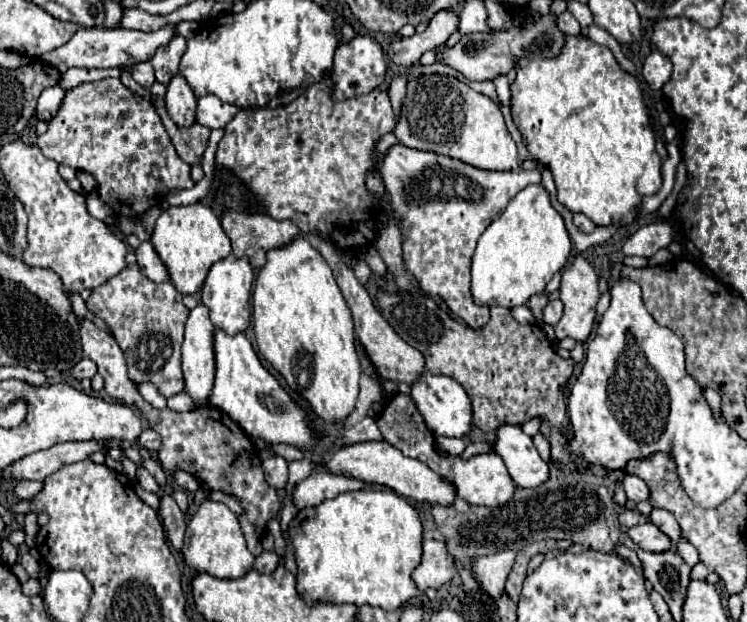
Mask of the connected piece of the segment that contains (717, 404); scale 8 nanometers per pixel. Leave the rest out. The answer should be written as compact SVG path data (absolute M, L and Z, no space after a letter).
M703 388L703 394L705 394L705 398L707 398L707 404L717 412L715 418L721 418L721 412L719 412L719 408L721 408L721 398L719 398L719 394L717 394L715 390L711 390L711 388Z

